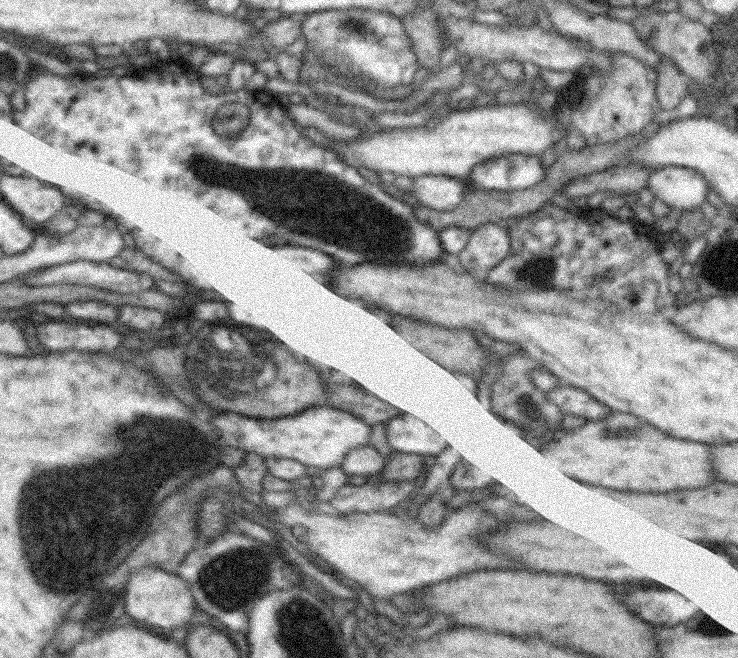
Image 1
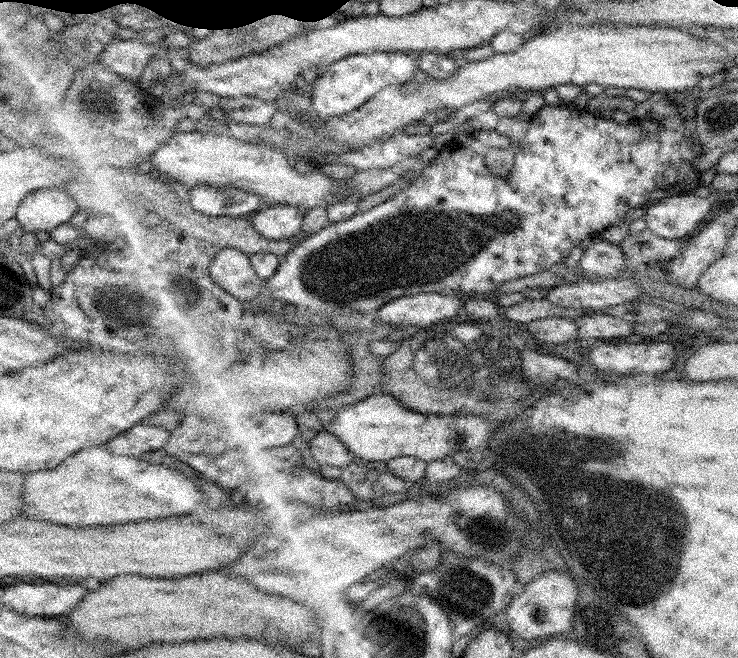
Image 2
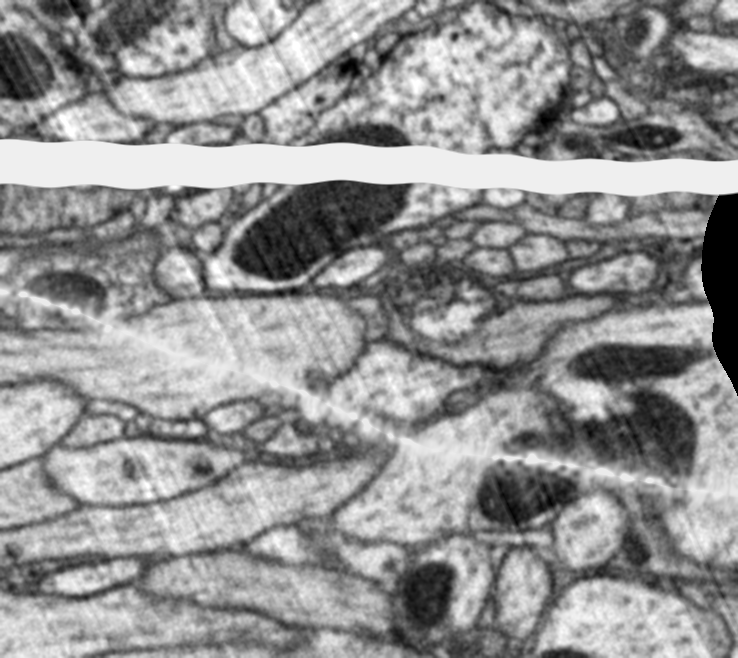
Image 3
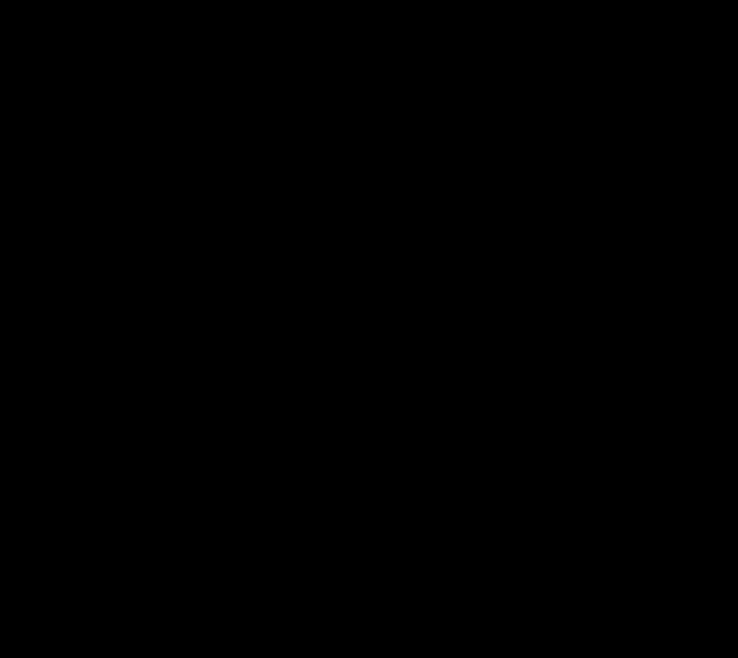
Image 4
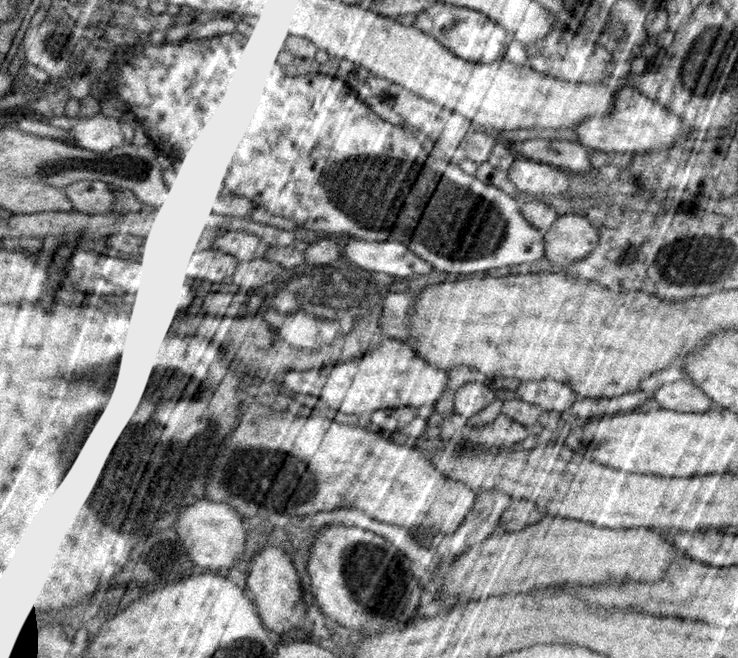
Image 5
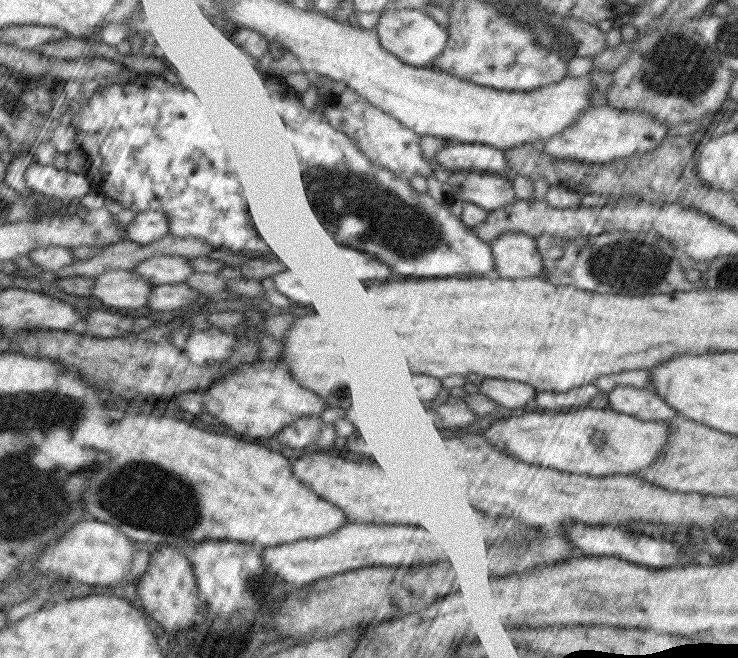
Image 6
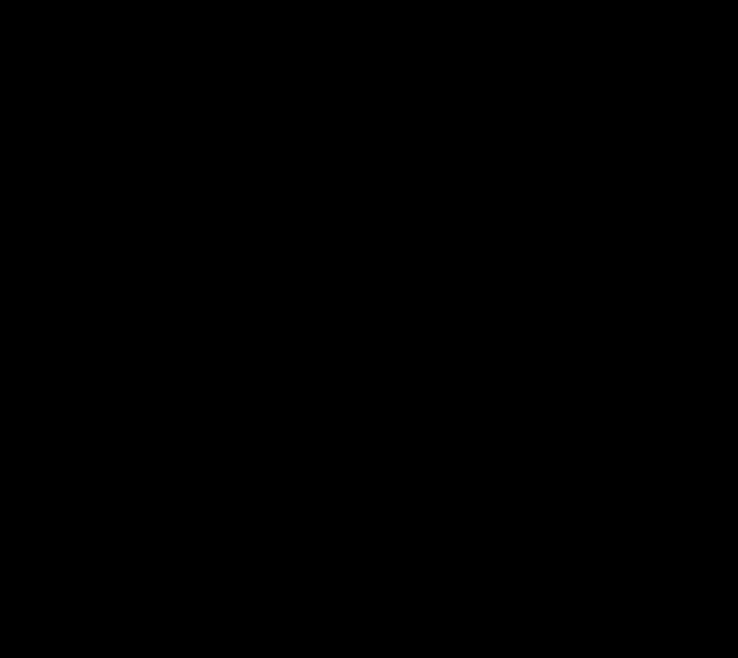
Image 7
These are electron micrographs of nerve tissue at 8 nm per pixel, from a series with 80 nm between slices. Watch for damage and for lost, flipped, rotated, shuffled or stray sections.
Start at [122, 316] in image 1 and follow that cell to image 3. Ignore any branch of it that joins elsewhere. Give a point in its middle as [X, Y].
[491, 262]

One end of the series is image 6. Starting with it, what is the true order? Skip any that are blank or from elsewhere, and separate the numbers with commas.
6, 3, 5, 2, 1

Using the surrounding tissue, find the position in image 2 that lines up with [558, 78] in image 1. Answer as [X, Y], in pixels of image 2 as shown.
[172, 105]

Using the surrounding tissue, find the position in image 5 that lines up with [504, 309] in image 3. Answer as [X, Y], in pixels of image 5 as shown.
[253, 322]

